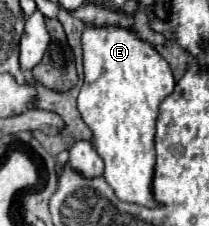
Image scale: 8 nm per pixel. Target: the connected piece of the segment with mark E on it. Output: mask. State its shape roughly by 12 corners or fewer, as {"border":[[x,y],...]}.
{"border":[[82,32],[78,110],[120,200],[156,208],[158,106],[152,44]]}

